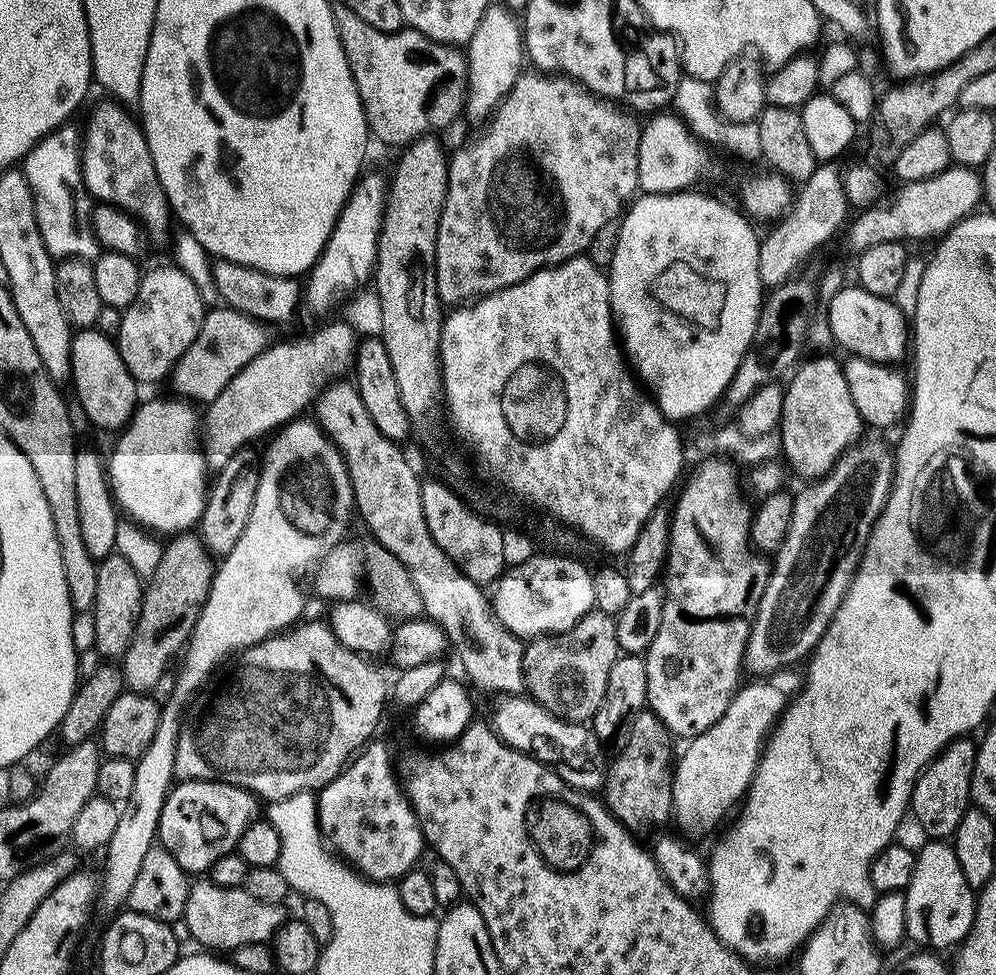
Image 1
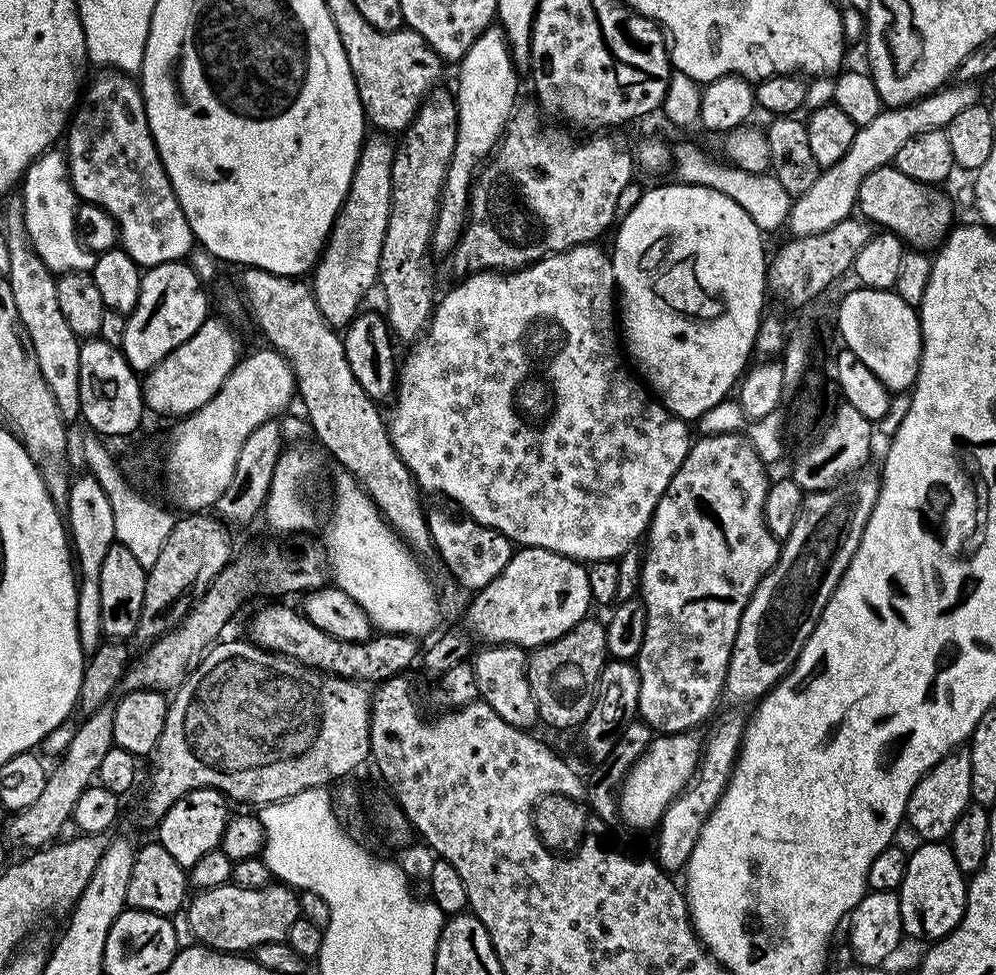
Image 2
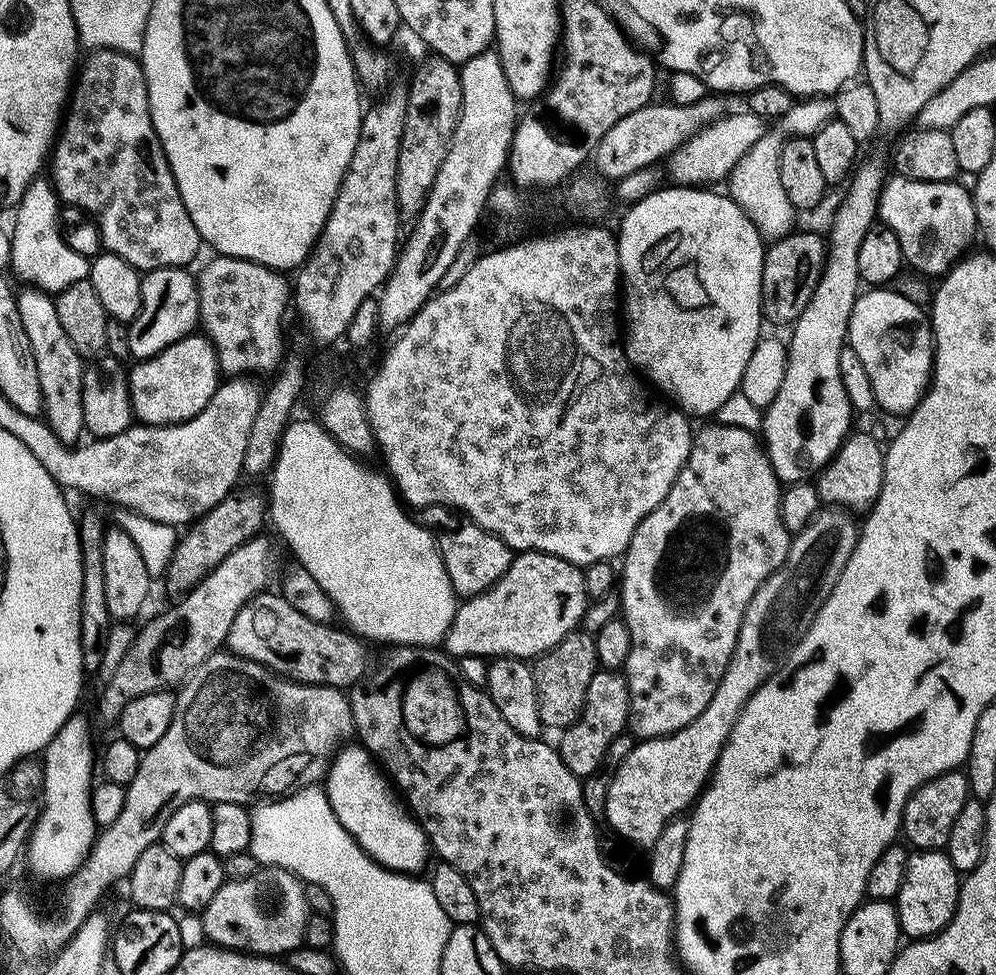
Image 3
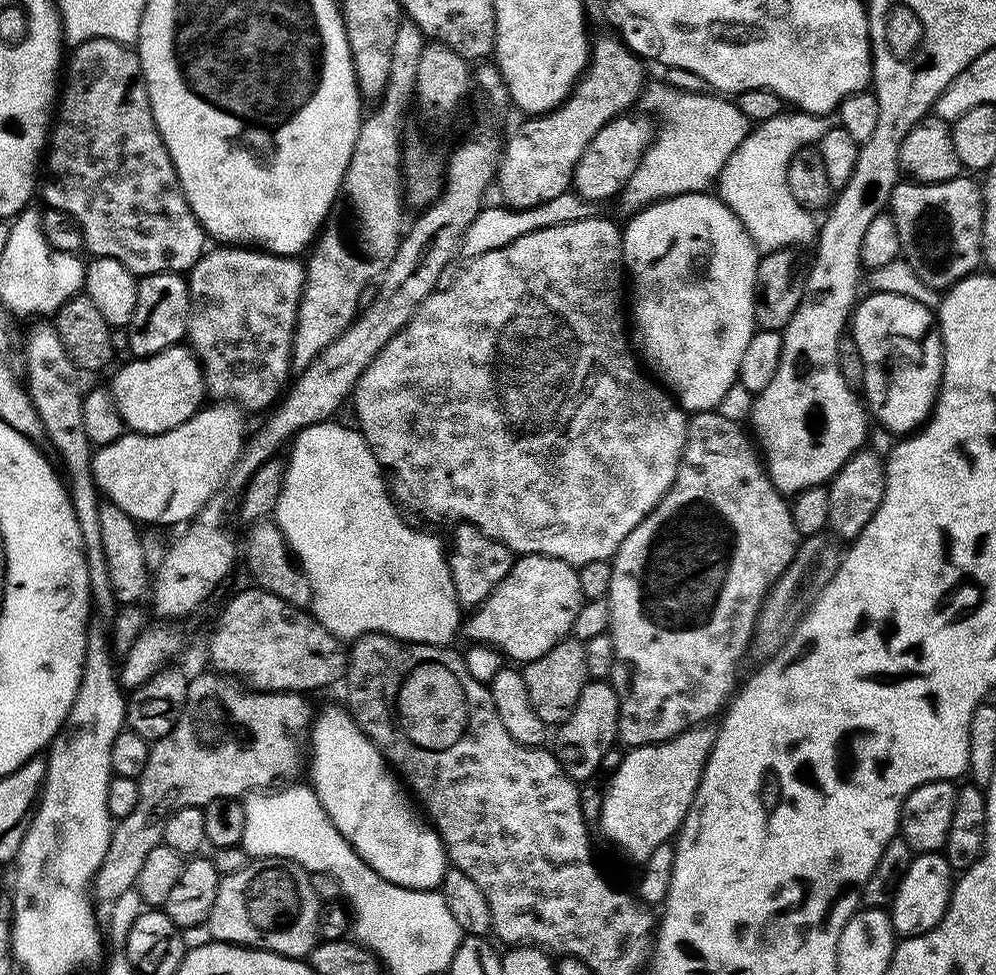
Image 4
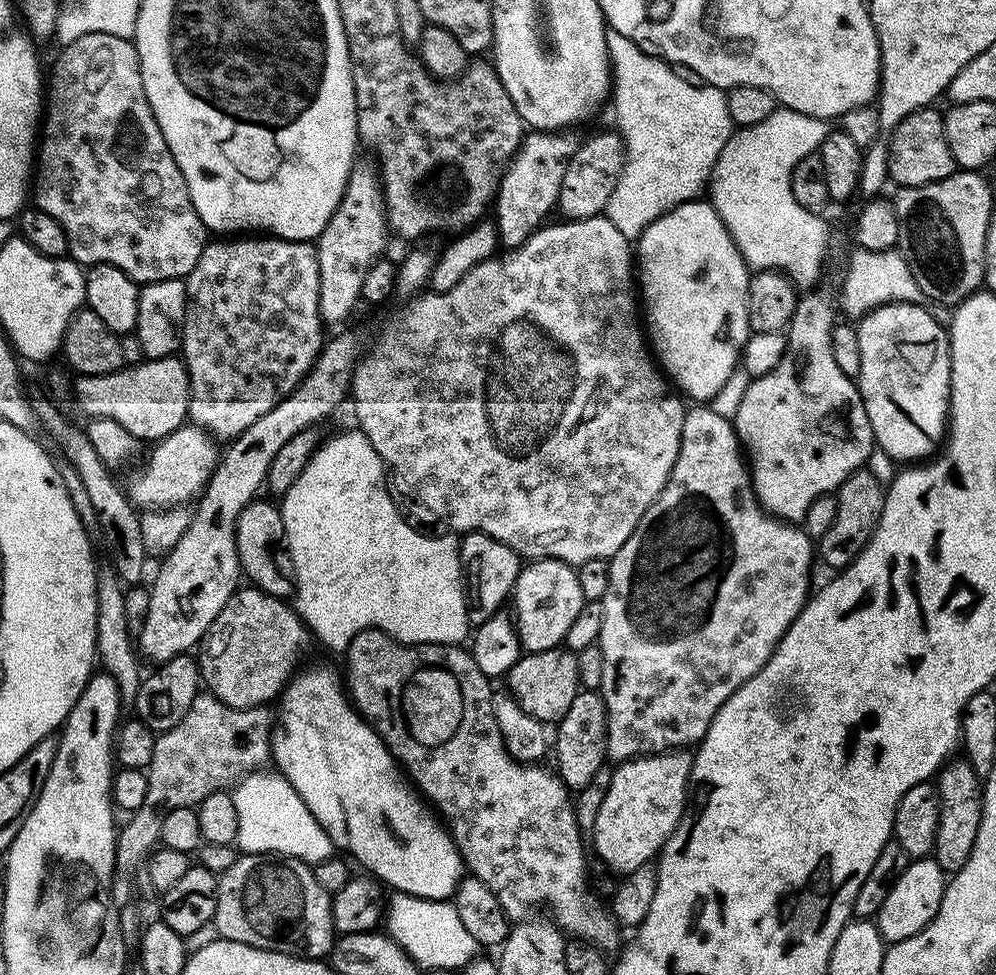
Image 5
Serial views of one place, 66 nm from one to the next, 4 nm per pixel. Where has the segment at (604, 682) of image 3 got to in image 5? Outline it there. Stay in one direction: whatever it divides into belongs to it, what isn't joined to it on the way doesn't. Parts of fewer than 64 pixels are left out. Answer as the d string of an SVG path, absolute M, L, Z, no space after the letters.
M582 690L574 698L570 710L566 710L566 718L554 728L554 756L556 752L555 771L565 786L573 793L579 794L586 786L590 786L599 776L600 767L606 764L608 747L608 711L606 702L599 691Z

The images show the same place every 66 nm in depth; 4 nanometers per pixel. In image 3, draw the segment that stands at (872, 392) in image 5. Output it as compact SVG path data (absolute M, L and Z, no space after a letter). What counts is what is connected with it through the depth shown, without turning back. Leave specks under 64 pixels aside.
M876 286L857 295L848 323L847 343L854 354L862 358L862 366L866 366L866 374L870 378L876 399L875 407L885 408L883 411L888 414L908 414L919 404L932 378L932 326L925 309L923 312L910 297L903 296L900 292L891 292L892 290L888 286Z

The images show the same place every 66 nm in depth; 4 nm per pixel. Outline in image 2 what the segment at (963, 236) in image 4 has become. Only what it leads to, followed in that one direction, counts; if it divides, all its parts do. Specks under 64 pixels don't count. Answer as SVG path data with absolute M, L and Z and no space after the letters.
M885 166L866 174L858 190L856 203L861 217L867 218L873 225L880 224L876 226L899 236L909 249L939 249L954 227L952 204L940 190L906 178L906 174L894 166Z

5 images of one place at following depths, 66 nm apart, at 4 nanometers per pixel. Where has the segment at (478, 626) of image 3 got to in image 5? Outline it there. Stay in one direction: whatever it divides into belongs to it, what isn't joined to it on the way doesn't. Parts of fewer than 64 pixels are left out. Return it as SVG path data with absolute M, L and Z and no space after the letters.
M556 559L529 561L520 571L512 595L512 616L521 647L527 653L559 647L585 603L573 565Z

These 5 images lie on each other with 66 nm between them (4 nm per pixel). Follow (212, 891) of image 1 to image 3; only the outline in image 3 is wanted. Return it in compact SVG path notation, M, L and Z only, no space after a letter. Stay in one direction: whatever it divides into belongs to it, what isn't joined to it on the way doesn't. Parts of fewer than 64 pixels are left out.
M271 866L257 867L256 872L250 878L228 880L222 886L222 890L218 890L218 894L214 894L210 906L206 906L203 910L205 937L213 945L221 948L247 950L249 953L269 958L283 957L304 944L304 931L310 915L304 885L304 881L290 870Z

